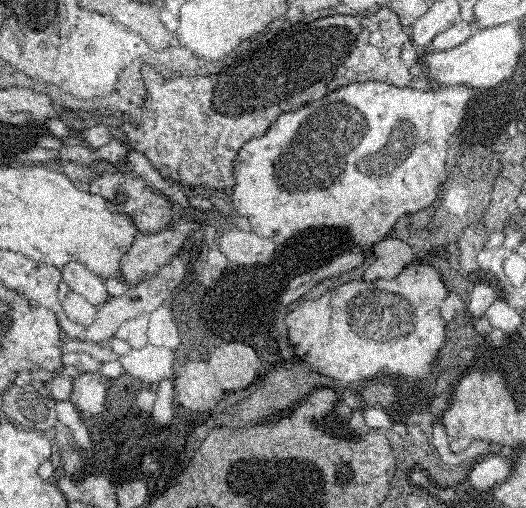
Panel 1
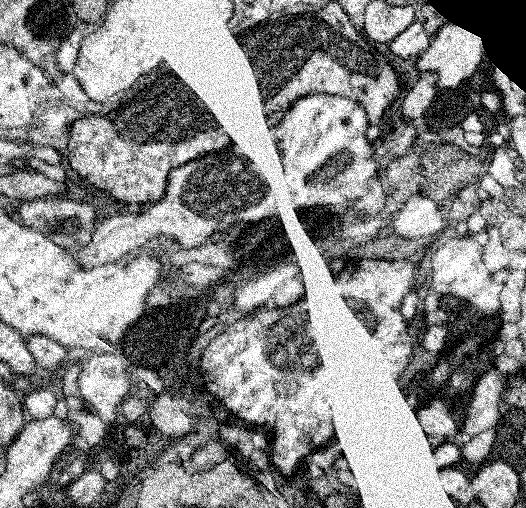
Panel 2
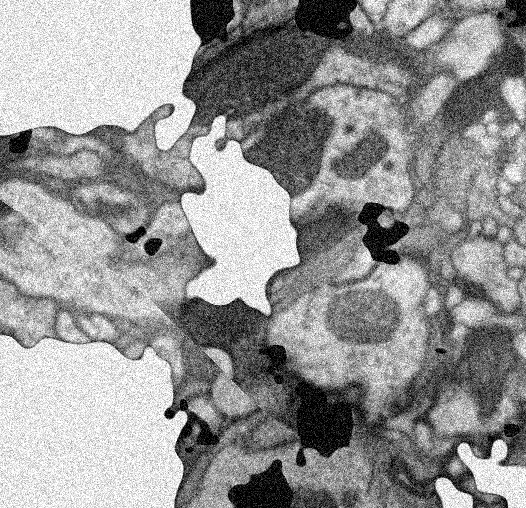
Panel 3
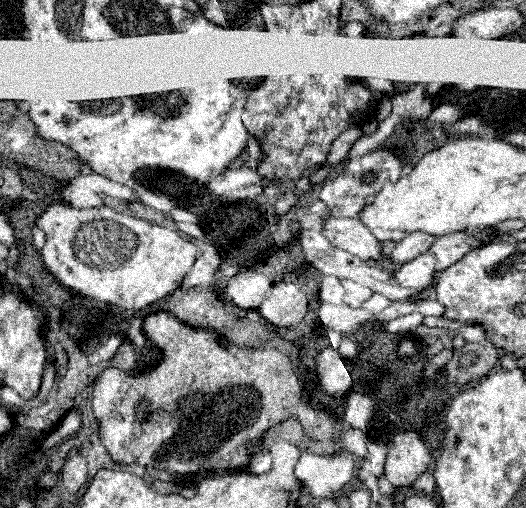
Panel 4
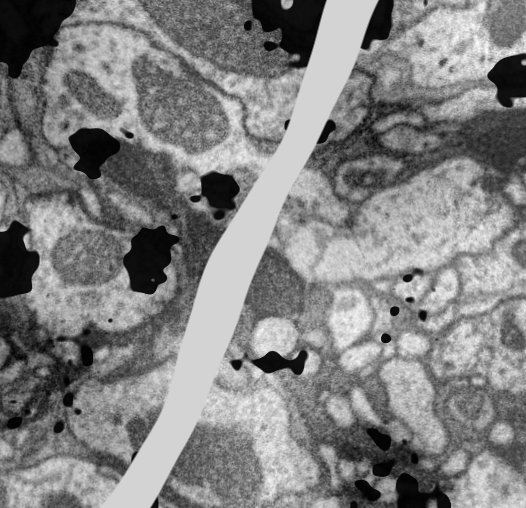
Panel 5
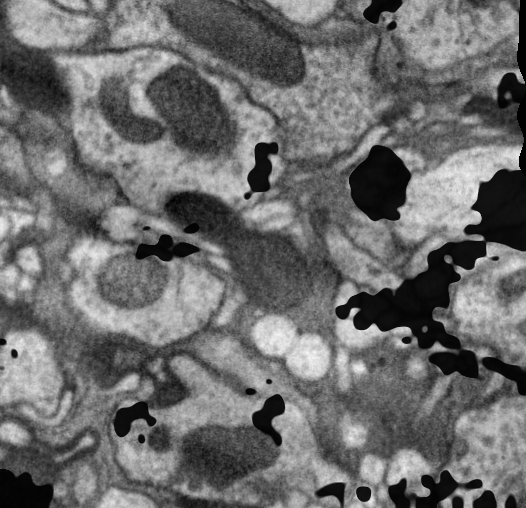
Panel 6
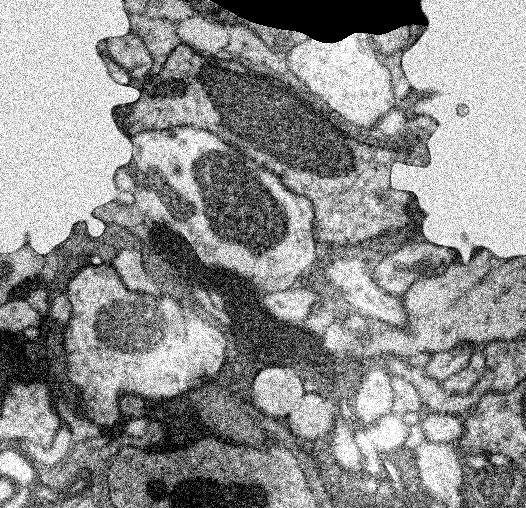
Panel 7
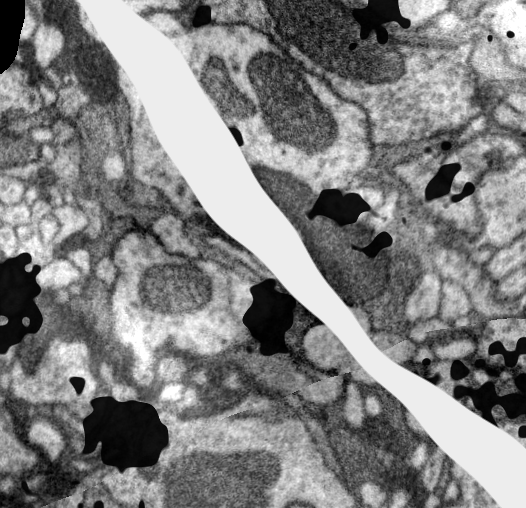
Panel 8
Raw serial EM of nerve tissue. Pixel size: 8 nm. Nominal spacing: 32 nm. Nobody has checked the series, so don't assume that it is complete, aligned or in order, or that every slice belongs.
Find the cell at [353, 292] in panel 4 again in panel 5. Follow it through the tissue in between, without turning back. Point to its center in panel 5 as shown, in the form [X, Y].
[383, 316]

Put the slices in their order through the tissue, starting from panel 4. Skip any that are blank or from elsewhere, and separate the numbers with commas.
4, 6, 1, 8, 7, 3, 5, 2

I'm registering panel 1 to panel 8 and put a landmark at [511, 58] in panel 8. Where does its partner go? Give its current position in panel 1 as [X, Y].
[110, 89]

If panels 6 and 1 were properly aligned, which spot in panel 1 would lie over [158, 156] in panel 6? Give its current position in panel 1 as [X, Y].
[355, 190]

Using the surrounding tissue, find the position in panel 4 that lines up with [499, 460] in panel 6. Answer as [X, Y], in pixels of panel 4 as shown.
[497, 445]

